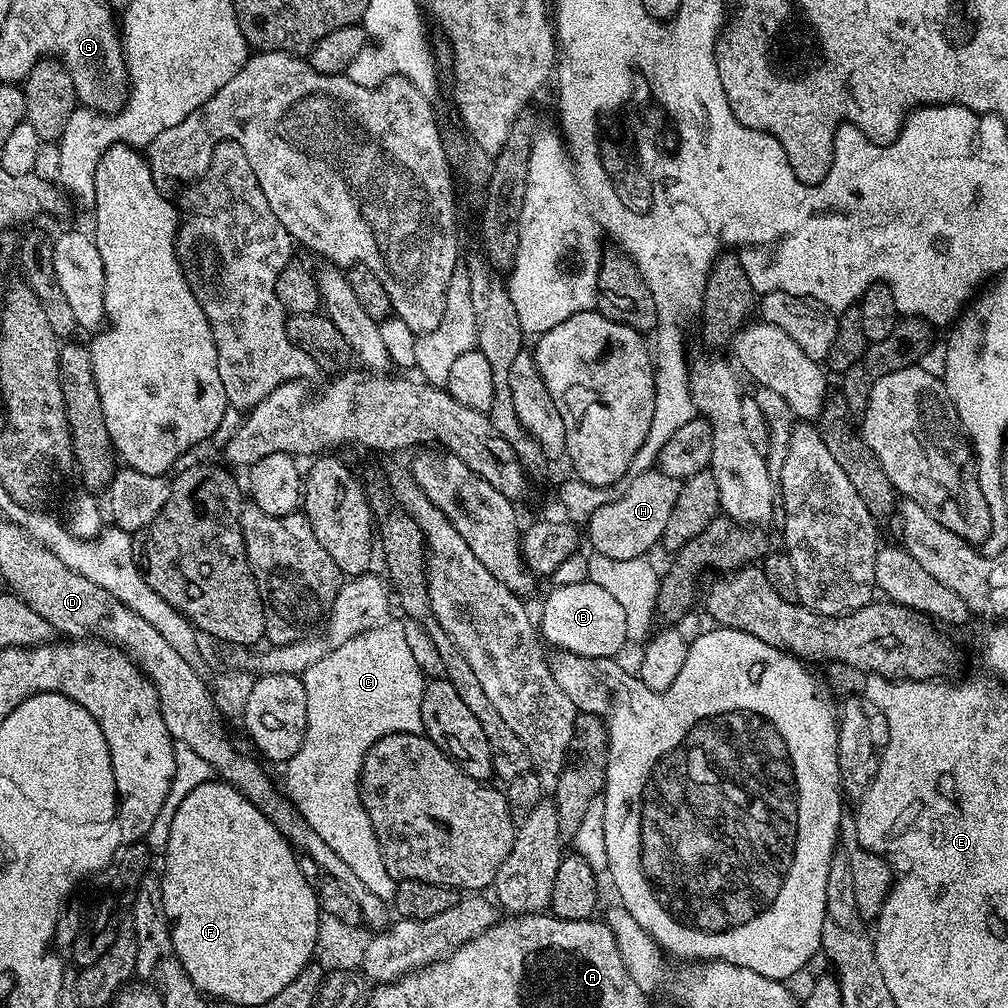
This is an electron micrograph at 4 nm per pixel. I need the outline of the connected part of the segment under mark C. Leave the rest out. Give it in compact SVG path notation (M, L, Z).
M381 622L375 628L366 630L350 642L338 646L328 653L314 666L310 666L302 674L304 689L306 690L306 738L294 754L294 758L286 761L288 768L288 784L292 787L290 803L296 809L300 819L305 820L350 866L354 878L370 890L370 894L378 894L386 902L395 901L397 880L392 877L390 870L386 870L384 855L380 849L378 838L374 834L374 826L360 800L360 771L364 765L364 756L382 738L392 734L423 733L422 726L422 694L426 676L420 673L420 664L416 661L416 652L404 633L400 624Z

